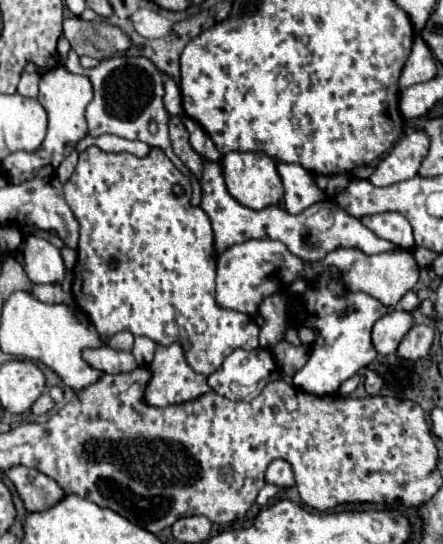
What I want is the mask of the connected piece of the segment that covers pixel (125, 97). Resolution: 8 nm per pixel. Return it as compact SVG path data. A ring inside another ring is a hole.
M71 50L65 62L65 68L73 74L85 74L91 84L93 84L93 100L87 106L87 124L89 124L89 134L91 136L101 136L101 134L115 134L127 140L141 140L145 144L153 144L161 148L167 158L183 172L189 174L187 166L173 154L171 150L171 140L167 134L167 122L169 114L163 106L163 82L165 74L159 72L159 68L143 56L113 56L107 60L101 60L95 68L85 70L79 64L79 56Z

